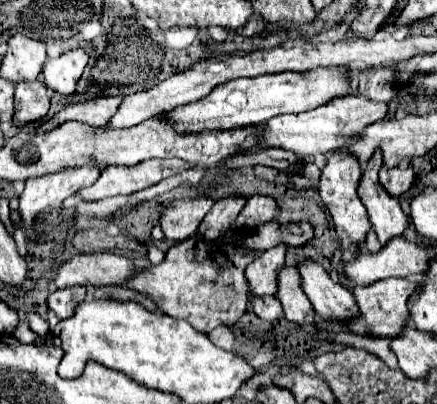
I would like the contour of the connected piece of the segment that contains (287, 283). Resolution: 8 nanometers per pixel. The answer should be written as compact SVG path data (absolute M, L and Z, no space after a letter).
M284 266L278 274L278 294L276 298L284 306L284 316L288 322L304 328L314 328L316 324L316 312L308 300L308 296L302 292L302 278L296 268Z

